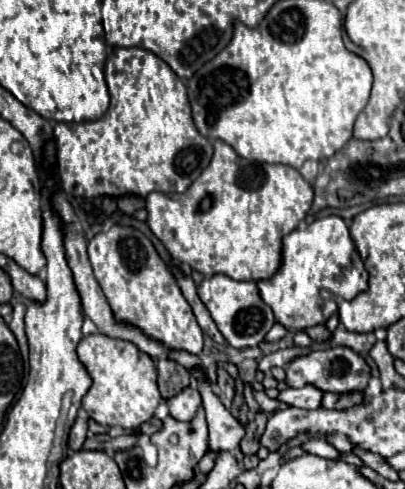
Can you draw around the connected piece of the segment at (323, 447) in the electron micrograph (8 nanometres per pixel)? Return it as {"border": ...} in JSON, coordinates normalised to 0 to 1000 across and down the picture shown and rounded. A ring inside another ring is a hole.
{"border":[[[760,898],[756,906],[746,906],[746,918],[770,926],[770,930],[785,930],[785,935],[805,935],[805,939],[835,939],[840,926],[810,906],[810,902],[795,902],[795,898]]]}

